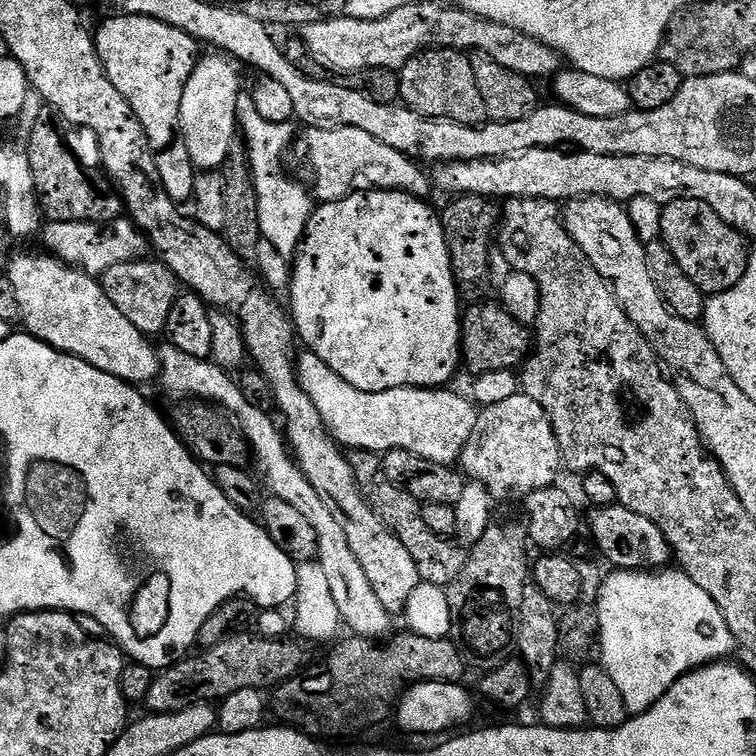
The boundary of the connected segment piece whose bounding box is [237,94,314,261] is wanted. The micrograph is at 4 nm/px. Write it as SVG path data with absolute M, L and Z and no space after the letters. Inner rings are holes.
M242 94L237 102L237 118L238 128L244 134L242 144L247 148L248 164L251 168L251 178L254 182L258 200L258 222L260 223L261 234L266 242L278 250L283 258L291 261L295 257L297 250L300 248L300 242L304 238L304 231L310 222L314 211L314 196L307 187L304 188L296 180L291 180L284 173L284 155L288 152L288 147L293 147L294 136L292 140L291 123L279 124L278 122L266 122L266 118L262 118L262 114L258 114L258 110L254 110L254 98L250 94Z

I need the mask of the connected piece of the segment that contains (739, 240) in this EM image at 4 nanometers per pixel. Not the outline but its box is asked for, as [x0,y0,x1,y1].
[660,200,749,297]

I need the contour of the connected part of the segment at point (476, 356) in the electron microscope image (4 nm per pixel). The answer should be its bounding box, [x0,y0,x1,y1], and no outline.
[460,302,534,377]

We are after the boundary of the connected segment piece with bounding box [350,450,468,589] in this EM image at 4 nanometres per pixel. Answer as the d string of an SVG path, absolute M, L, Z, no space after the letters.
M356 450L351 453L354 478L360 483L360 490L367 498L369 504L376 509L376 513L384 519L386 526L410 550L410 558L418 566L418 574L425 584L437 584L438 587L447 589L462 574L462 570L468 561L468 552L455 539L439 536L426 526L422 518L422 504L415 500L409 492L403 488L394 486L390 478L384 473L384 461L377 453Z

